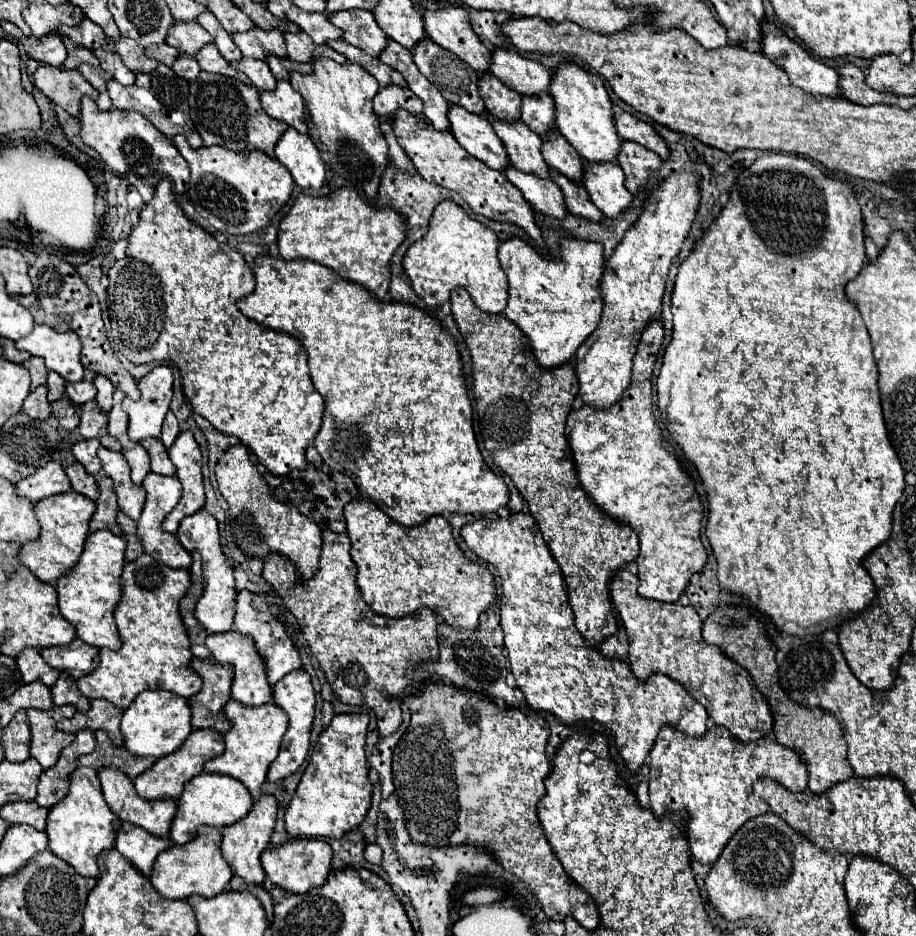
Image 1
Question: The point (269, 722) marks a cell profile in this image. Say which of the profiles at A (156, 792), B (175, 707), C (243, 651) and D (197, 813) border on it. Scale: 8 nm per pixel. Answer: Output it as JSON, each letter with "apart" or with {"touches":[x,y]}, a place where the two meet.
{"A":{"touches":[218,755]},"B":"apart","C":{"touches":[249,705]},"D":{"touches":[234,780]}}

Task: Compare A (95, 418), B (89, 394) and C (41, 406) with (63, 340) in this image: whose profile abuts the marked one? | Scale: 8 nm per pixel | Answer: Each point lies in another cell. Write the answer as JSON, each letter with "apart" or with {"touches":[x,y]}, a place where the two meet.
{"A":"apart","B":{"touches":[74,381]},"C":"apart"}

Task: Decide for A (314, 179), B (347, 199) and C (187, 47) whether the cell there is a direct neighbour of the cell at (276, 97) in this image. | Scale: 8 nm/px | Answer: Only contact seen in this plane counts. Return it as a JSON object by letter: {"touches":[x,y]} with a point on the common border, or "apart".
{"A":{"touches":[297,130]},"B":"apart","C":"apart"}

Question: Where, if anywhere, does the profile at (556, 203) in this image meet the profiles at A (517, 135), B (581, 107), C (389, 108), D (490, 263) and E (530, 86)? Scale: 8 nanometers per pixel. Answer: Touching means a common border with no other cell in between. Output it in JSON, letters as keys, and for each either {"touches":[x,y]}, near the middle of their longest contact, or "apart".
{"A":{"touches":[529,173]},"B":"apart","C":"apart","D":"apart","E":"apart"}

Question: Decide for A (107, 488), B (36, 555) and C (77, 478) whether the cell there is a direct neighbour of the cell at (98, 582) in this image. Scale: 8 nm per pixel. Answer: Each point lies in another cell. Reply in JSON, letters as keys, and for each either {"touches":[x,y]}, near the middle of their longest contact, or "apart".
{"A":{"touches":[109,531]},"B":{"touches":[75,562]},"C":"apart"}

